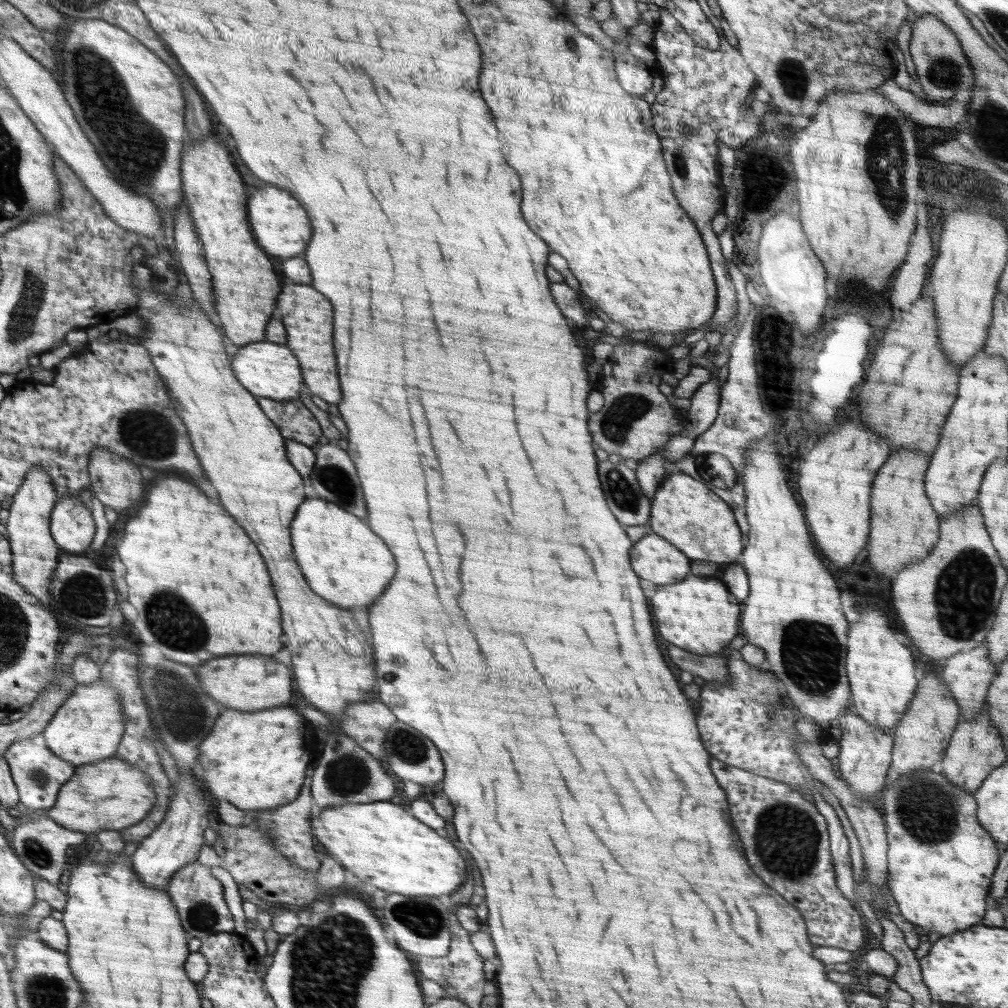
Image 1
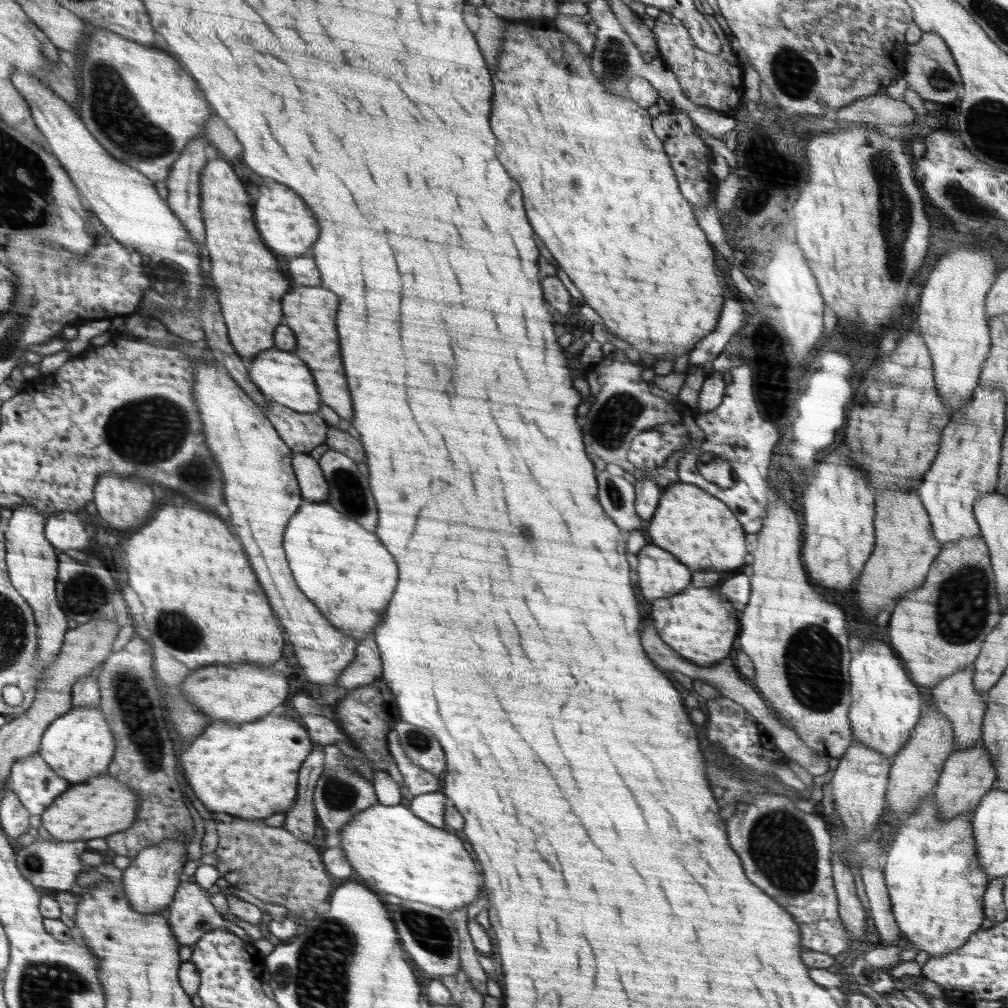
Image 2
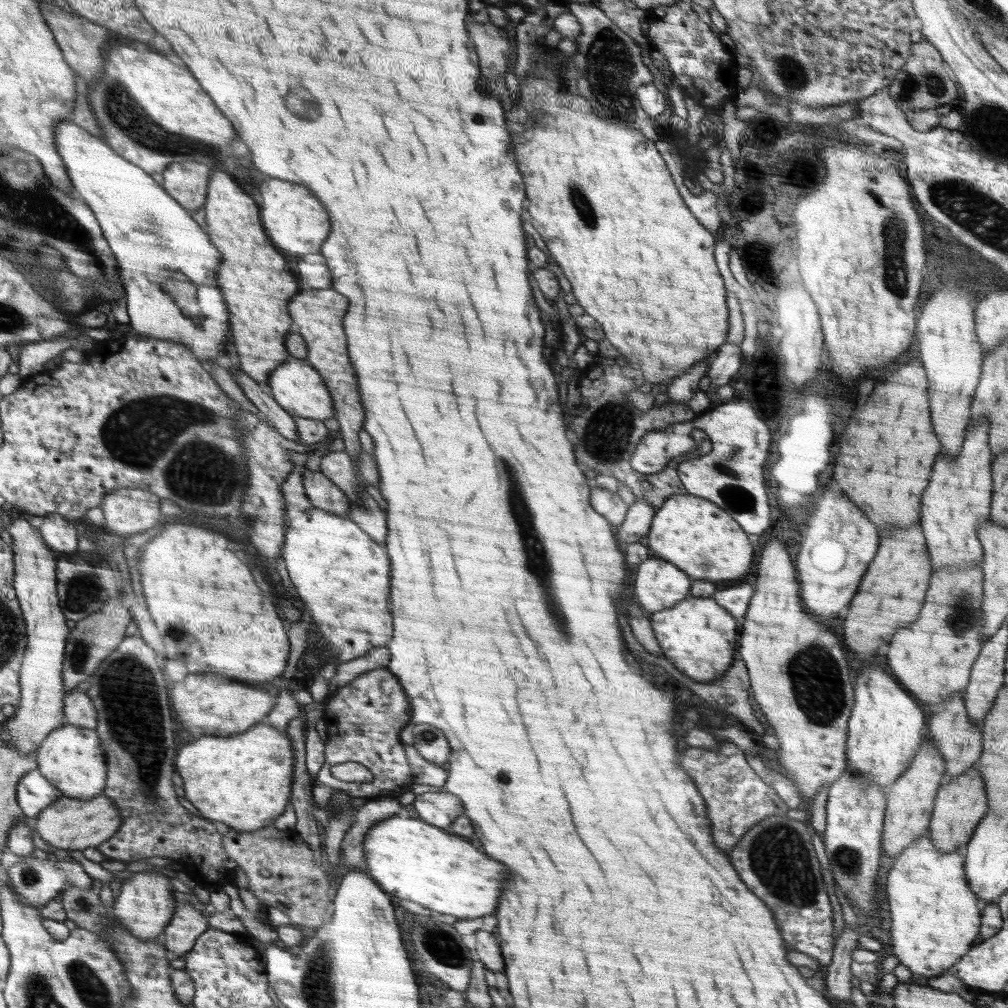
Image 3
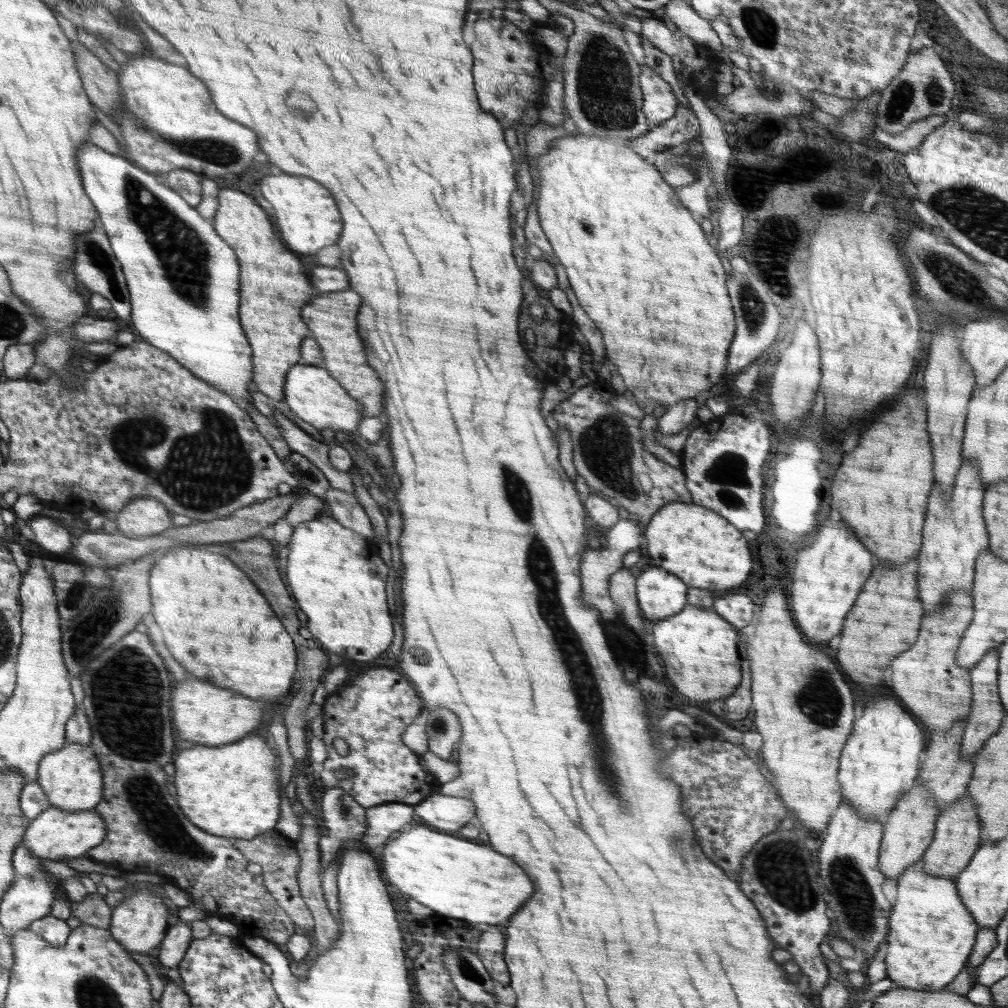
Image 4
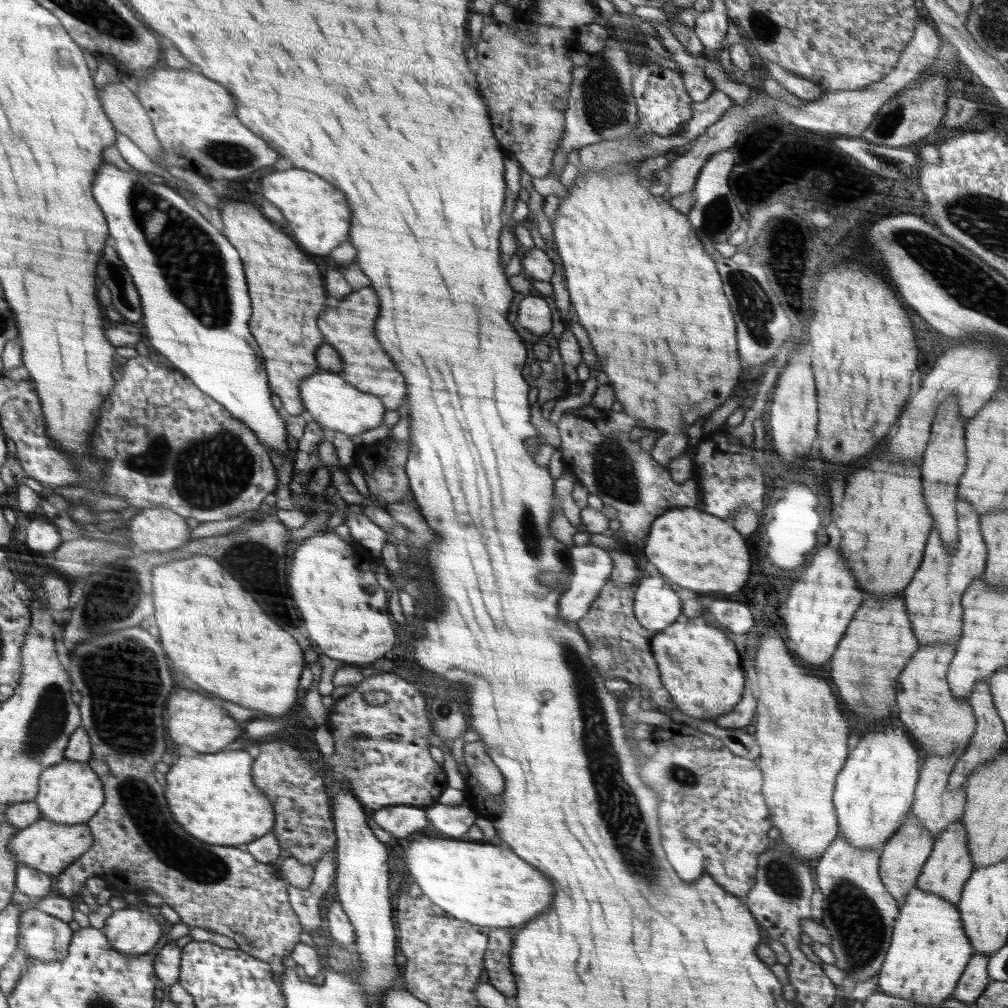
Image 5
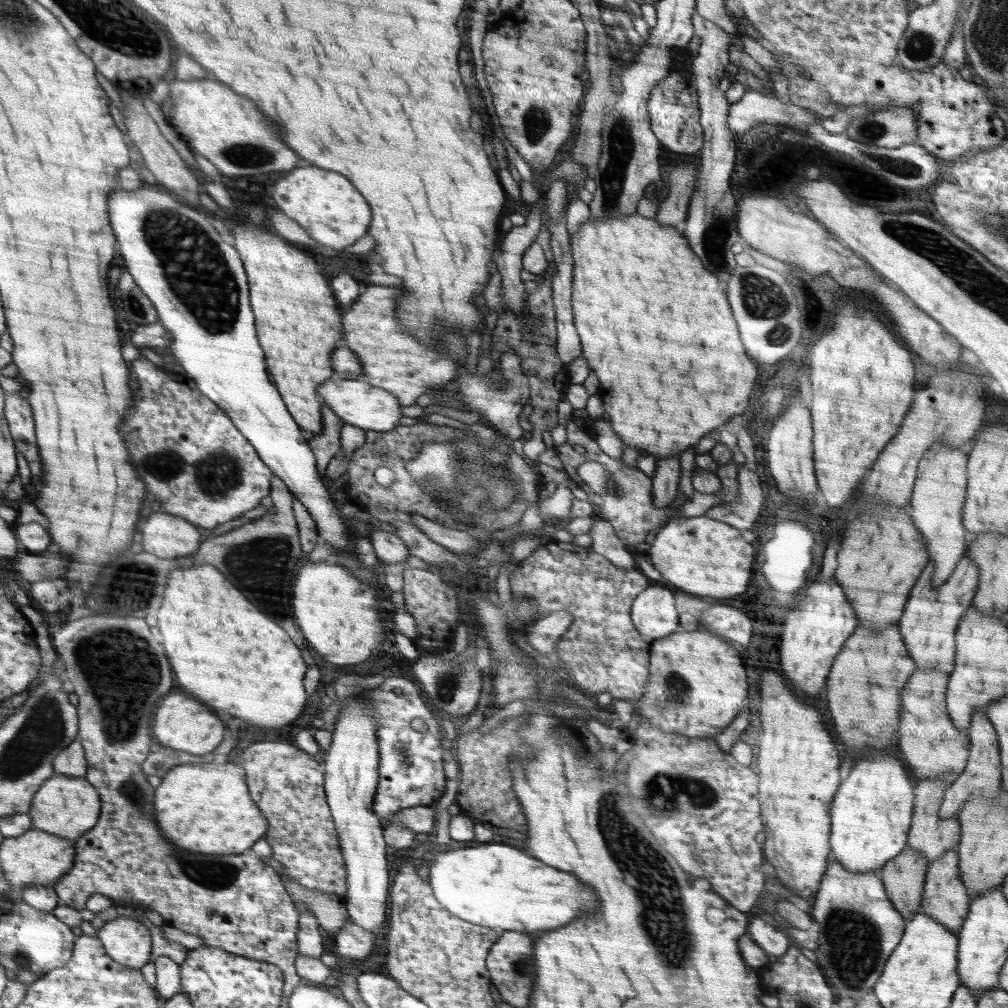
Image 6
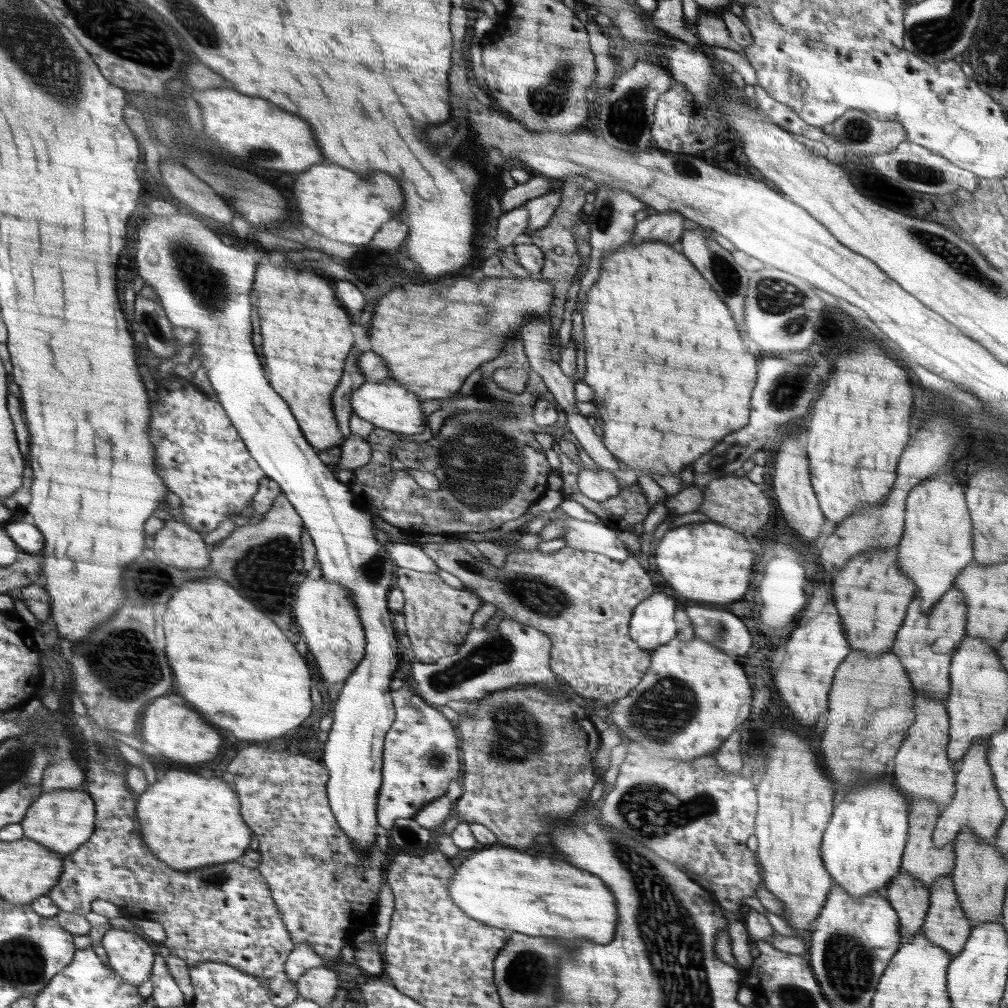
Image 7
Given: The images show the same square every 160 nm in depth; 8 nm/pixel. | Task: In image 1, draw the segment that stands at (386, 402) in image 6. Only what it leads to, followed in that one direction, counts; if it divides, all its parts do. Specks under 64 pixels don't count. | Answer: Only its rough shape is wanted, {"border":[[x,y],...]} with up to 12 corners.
{"border":[[252,342],[234,372],[260,398],[294,401],[303,374],[280,344]]}

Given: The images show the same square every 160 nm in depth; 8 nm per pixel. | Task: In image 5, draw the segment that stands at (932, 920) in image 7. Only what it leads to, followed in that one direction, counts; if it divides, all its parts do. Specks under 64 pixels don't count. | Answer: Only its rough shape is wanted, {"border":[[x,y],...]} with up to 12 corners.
{"border":[[961,820],[938,838],[917,878],[959,908],[973,871]]}

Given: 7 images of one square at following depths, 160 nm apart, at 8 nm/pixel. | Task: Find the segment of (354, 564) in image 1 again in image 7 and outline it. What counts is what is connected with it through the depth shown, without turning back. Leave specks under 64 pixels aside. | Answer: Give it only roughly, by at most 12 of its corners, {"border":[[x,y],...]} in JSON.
{"border":[[320,577],[294,616],[326,688],[365,658],[351,592]]}

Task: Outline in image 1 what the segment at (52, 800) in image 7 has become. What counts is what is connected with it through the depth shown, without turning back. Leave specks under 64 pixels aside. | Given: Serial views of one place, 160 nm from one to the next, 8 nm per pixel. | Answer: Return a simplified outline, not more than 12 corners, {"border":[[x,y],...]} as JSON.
{"border":[[108,683],[76,690],[43,730],[76,766],[117,753],[125,734]]}

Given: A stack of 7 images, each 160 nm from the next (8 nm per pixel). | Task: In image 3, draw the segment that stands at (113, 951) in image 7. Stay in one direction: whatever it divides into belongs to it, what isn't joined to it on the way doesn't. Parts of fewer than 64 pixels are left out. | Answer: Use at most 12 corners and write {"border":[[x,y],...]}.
{"border":[[136,872],[122,880],[111,915],[140,940],[173,920],[168,877]]}

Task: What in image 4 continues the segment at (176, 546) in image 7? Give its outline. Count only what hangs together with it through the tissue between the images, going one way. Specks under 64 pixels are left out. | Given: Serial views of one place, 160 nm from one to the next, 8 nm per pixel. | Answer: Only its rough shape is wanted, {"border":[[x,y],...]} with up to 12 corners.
{"border":[[161,500],[127,504],[114,521],[122,534],[146,538],[174,528]]}

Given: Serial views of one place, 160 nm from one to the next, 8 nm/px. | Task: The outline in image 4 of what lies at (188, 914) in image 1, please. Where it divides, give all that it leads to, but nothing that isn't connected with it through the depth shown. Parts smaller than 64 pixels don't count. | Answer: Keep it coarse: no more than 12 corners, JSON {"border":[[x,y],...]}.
{"border":[[190,922],[170,927],[159,961],[178,967],[192,942]]}

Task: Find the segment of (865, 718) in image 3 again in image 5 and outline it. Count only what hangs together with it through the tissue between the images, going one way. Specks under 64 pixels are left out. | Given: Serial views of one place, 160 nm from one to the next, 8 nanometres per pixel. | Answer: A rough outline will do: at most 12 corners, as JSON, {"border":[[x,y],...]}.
{"border":[[870,726],[836,778],[839,834],[881,848],[911,812],[918,748]]}

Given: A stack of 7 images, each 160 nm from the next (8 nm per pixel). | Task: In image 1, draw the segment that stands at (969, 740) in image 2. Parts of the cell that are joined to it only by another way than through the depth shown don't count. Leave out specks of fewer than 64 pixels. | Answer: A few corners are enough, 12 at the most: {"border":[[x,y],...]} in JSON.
{"border":[[986,642],[949,657],[942,681],[960,709],[976,718],[999,668]]}

